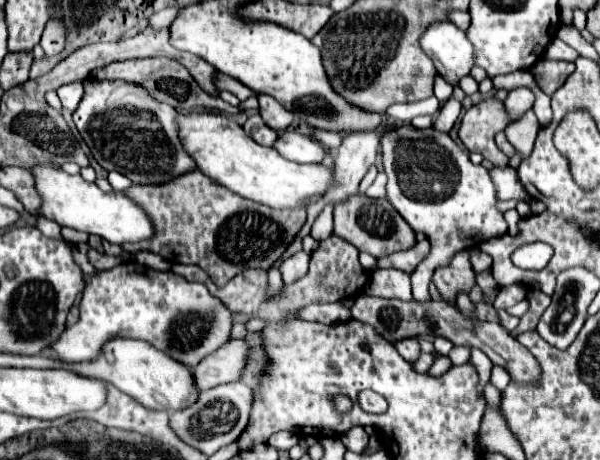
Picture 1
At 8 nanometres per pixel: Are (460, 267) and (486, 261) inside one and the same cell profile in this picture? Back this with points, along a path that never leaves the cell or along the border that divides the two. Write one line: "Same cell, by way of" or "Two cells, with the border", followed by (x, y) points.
Two cells, with the border (469, 250), (470, 261), (476, 275)

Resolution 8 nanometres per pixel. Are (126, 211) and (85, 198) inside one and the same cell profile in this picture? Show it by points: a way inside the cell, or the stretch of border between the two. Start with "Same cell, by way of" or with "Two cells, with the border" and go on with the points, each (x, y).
Same cell, by way of (107, 204)

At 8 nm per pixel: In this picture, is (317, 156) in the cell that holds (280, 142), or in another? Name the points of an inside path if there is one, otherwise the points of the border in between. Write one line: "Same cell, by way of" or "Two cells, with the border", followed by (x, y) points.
Same cell, by way of (308, 154)

